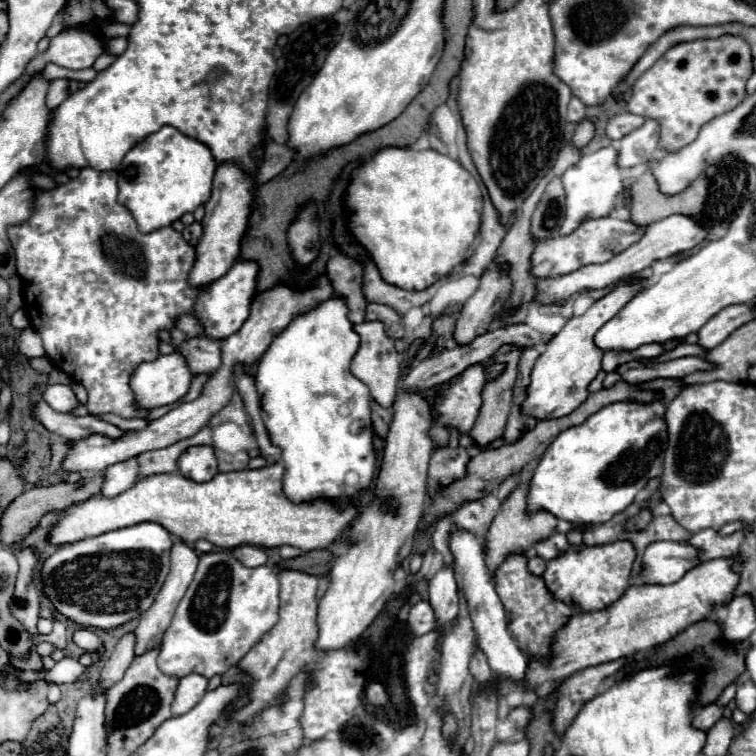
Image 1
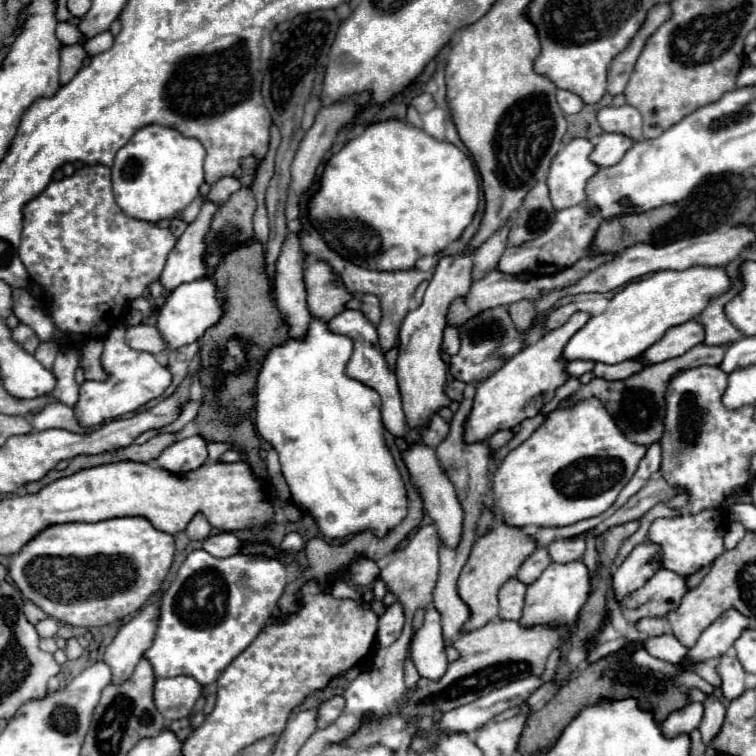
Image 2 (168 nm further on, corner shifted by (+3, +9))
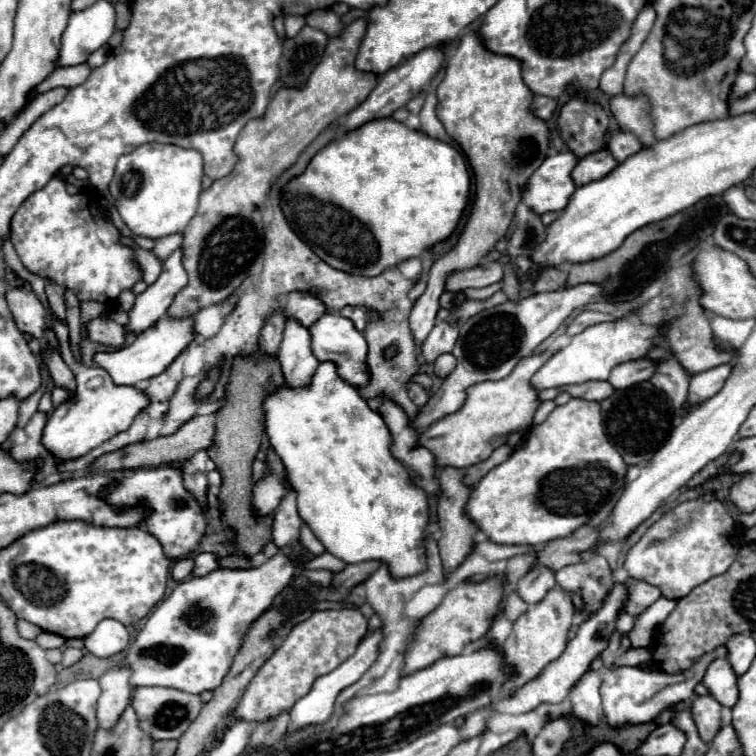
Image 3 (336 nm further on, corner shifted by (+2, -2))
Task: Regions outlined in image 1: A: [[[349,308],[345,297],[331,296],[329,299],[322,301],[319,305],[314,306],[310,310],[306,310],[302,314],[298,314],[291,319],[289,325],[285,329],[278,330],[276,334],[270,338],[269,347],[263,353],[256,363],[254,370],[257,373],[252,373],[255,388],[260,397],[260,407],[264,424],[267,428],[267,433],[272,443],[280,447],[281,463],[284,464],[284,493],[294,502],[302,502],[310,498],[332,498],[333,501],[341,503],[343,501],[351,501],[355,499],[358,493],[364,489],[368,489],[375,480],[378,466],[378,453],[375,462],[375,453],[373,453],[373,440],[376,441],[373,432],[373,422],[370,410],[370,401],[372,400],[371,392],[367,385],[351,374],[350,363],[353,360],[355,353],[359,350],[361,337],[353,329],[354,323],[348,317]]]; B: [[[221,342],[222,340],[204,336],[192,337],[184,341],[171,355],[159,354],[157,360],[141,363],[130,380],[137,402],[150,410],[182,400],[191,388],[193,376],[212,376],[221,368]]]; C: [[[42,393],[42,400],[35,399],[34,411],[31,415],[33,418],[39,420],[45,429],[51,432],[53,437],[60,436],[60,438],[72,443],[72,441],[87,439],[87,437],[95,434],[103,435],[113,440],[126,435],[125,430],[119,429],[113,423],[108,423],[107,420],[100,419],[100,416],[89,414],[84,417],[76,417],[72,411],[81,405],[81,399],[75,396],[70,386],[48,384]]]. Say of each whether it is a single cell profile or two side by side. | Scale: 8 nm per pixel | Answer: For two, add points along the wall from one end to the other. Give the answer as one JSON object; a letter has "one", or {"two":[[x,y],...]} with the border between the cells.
{"A":"one","B":{"two":[[176,349],[187,361],[188,369],[193,375]]},"C":{"two":[[42,400],[58,412],[71,413]]}}

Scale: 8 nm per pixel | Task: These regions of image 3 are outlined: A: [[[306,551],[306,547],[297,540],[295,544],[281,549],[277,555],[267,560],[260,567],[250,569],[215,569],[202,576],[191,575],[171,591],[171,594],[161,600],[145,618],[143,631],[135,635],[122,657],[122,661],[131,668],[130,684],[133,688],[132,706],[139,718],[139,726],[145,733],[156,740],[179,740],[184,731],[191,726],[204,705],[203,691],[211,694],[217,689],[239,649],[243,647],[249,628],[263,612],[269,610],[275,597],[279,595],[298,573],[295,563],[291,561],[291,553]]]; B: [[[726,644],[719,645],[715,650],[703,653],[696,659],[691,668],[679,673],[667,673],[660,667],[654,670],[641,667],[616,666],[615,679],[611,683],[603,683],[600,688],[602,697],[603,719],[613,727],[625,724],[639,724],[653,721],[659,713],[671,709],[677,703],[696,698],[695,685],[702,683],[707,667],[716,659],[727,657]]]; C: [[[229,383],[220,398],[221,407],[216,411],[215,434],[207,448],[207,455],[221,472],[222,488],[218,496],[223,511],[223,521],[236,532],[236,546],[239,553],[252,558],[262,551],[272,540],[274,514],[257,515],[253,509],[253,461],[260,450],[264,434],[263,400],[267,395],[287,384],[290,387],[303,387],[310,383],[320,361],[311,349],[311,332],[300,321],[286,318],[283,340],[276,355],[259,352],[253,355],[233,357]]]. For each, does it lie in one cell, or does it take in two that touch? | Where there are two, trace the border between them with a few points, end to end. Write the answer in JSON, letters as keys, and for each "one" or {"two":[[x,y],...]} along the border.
{"A":{"two":[[133,689],[141,685],[165,686],[178,688],[201,696]]},"B":"one","C":{"two":[[276,355],[281,369],[286,383]]}}

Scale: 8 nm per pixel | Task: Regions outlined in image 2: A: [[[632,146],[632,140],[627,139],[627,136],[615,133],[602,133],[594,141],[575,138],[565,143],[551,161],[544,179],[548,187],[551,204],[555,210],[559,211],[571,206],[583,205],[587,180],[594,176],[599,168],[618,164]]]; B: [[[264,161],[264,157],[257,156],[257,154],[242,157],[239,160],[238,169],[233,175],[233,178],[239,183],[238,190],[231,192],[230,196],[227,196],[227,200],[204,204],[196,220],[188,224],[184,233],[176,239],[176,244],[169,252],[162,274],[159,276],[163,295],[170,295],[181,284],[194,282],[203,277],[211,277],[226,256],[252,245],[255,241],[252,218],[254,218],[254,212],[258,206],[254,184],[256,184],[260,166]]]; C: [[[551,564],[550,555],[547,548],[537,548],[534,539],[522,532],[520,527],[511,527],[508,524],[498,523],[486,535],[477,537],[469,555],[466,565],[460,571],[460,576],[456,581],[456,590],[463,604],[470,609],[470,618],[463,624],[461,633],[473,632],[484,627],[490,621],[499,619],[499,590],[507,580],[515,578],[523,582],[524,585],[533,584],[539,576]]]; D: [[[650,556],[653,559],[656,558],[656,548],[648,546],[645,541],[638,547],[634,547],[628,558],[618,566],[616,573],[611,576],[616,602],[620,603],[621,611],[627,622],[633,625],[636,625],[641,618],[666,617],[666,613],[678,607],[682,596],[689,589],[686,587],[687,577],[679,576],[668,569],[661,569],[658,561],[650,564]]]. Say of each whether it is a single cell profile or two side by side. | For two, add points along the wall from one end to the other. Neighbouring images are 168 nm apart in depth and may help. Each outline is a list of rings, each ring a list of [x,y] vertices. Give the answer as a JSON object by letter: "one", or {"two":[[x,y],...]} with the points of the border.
{"A":{"two":[[594,141],[588,158],[599,167]]},"B":{"two":[[217,203],[210,216],[209,228],[203,238],[205,249],[202,262],[205,276]]},"C":{"two":[[535,548],[523,560],[515,573],[516,576]]},"D":{"two":[[660,568],[641,586],[632,591],[622,603]]}}

